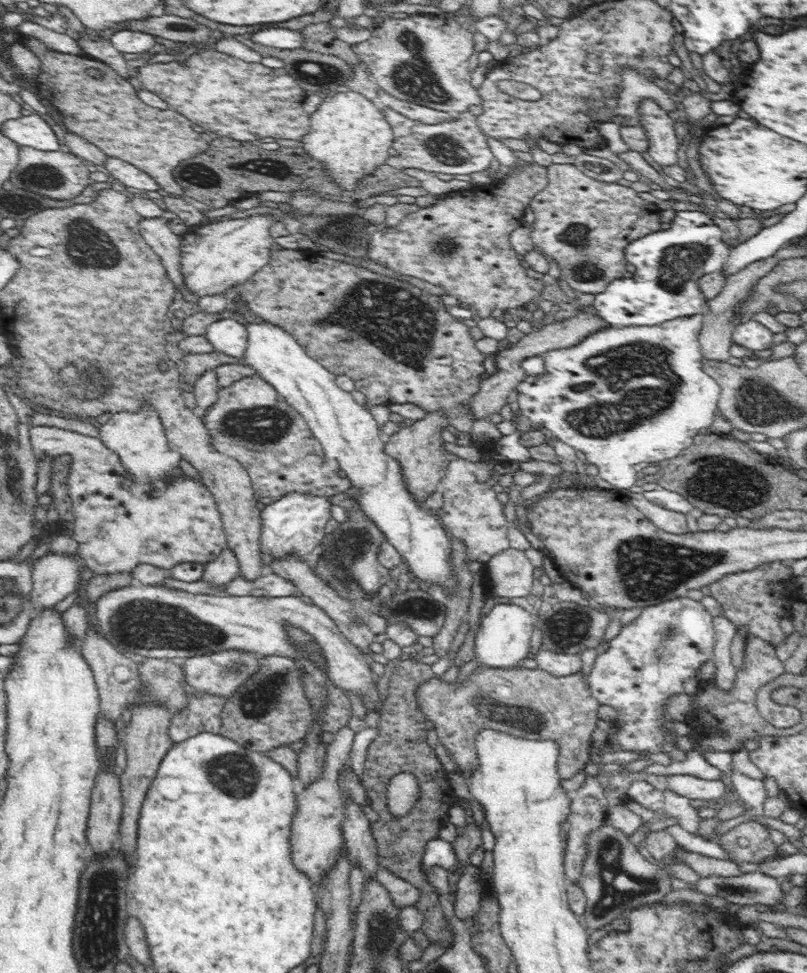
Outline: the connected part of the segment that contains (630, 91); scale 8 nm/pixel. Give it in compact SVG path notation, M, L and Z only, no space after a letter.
M624 67L620 70L622 92L617 96L618 105L612 108L614 115L627 116L627 126L636 126L639 124L639 104L645 98L652 99L666 111L666 113L678 117L679 110L674 107L674 101L670 98L669 93L662 88L654 85L652 80L642 76L638 71L632 71L630 67Z

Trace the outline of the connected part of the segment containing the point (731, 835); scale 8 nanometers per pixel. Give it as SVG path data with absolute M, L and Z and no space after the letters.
M746 821L738 824L724 833L719 838L718 843L720 844L720 847L730 855L729 860L738 864L744 861L760 863L764 860L772 859L776 856L776 851L778 849L776 844L770 839L770 833L768 833L766 825L758 821Z

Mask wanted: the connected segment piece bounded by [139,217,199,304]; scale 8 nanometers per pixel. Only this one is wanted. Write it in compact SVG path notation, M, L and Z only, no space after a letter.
M164 217L160 218L142 218L139 223L139 230L144 241L156 252L165 267L167 276L175 284L177 291L181 291L186 301L198 304L199 298L192 295L182 277L181 254L181 236L176 236Z

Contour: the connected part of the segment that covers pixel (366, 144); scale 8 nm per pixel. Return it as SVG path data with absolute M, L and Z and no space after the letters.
M350 90L349 92L331 92L322 99L316 111L309 114L310 130L301 138L302 148L314 158L324 164L325 171L336 181L337 186L343 190L354 190L358 179L368 176L380 165L384 165L390 156L388 150L392 148L394 135L390 123L385 119L379 101L369 100L361 93Z

